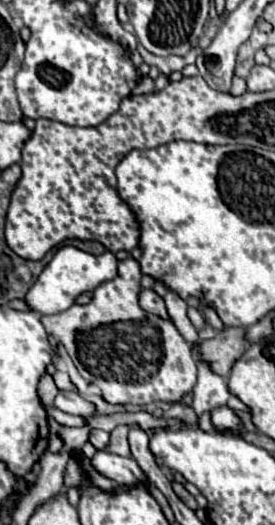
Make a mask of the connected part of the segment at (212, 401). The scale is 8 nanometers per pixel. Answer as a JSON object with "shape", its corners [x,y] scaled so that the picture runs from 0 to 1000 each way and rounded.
{"shape":[[[720,690],[720,728],[698,747],[705,747],[698,777],[720,792],[720,804],[742,785],[771,781],[771,773],[815,773],[836,758],[822,724],[778,705],[756,705],[756,690]]]}

